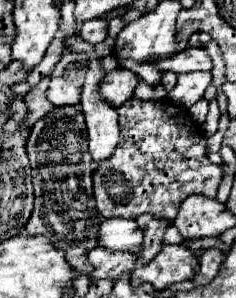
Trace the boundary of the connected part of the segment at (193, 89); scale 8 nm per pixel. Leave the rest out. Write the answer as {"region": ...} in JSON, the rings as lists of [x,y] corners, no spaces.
{"region":[[[193,72],[193,74],[179,74],[179,84],[173,88],[167,98],[173,104],[187,107],[187,103],[196,103],[205,94],[205,88],[211,80],[209,72]]]}

